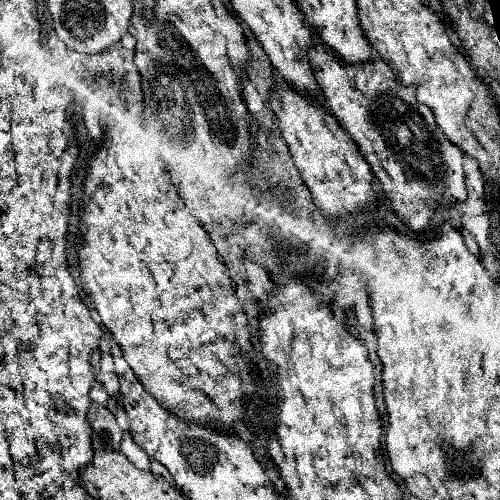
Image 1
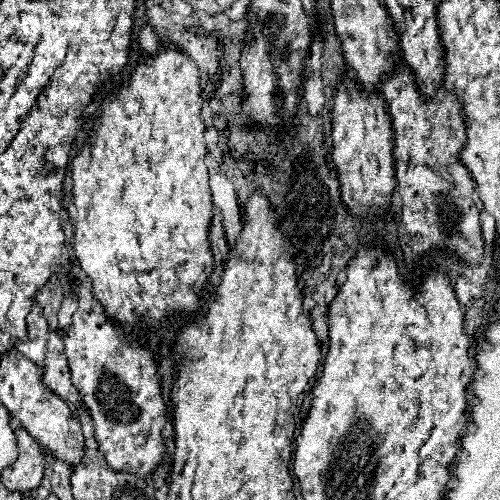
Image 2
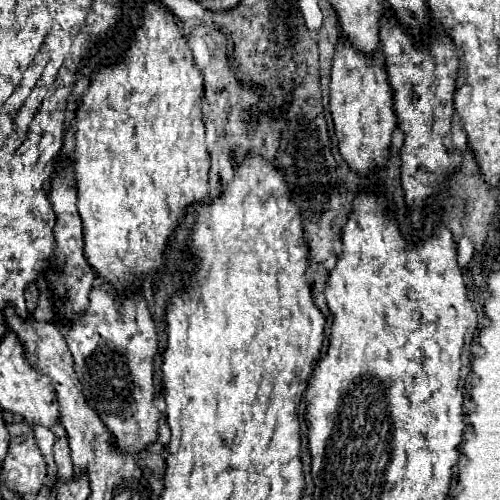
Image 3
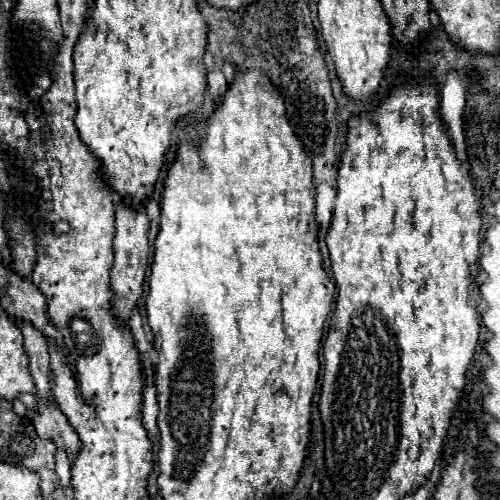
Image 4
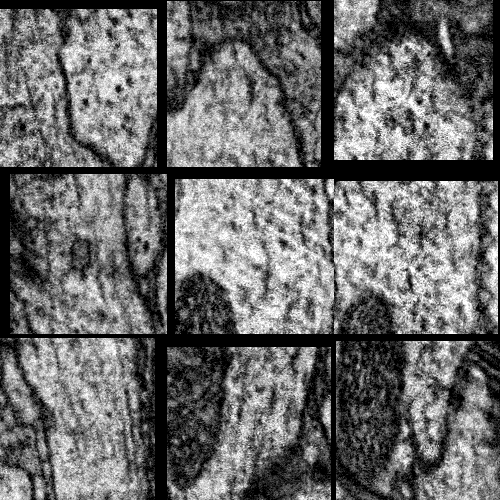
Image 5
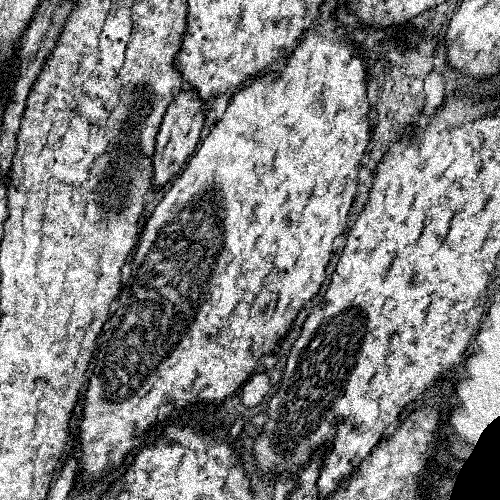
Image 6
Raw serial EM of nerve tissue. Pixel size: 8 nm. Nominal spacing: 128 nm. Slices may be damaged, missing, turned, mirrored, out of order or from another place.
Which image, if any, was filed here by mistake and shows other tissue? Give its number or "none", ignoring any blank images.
none

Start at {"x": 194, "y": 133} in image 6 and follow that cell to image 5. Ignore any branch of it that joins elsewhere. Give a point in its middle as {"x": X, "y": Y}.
{"x": 144, "y": 228}

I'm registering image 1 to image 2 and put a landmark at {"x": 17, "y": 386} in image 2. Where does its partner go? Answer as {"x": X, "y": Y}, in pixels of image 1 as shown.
{"x": 98, "y": 473}

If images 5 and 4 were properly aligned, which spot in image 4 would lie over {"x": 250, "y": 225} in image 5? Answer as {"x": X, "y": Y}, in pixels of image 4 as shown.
{"x": 242, "y": 213}

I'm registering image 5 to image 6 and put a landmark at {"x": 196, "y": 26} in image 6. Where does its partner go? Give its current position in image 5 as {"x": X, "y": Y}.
{"x": 88, "y": 85}

